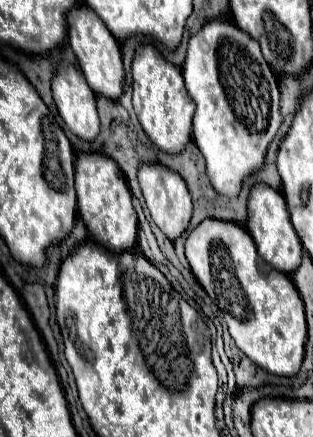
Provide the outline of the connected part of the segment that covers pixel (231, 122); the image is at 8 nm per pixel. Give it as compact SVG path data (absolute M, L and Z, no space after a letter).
M209 21L189 39L187 59L183 63L183 79L191 99L197 105L193 115L193 141L205 157L207 177L215 191L235 197L239 195L243 181L263 167L267 147L283 121L279 111L277 79L261 55L259 43L229 21Z

